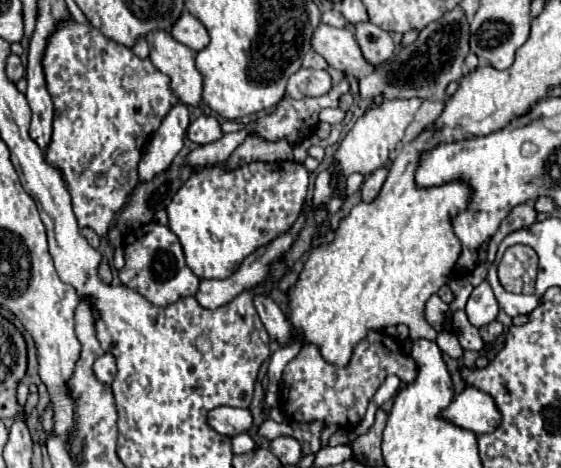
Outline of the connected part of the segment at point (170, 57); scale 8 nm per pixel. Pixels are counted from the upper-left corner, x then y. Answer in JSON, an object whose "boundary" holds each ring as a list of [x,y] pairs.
{"boundary":[[[156,30],[148,34],[150,60],[152,64],[170,78],[170,88],[174,96],[186,106],[202,106],[202,86],[204,78],[196,68],[196,54],[184,44],[176,42],[172,34]]]}

